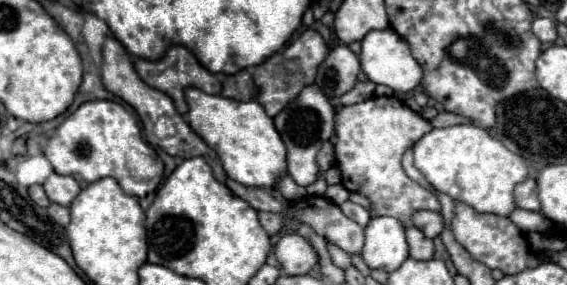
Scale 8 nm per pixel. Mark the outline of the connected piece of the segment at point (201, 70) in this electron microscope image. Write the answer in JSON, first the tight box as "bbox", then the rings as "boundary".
{"bbox":[134,46,220,114],"boundary":[[[172,46],[172,48],[166,52],[166,56],[160,58],[160,60],[156,60],[156,62],[138,58],[138,60],[134,62],[134,66],[136,66],[138,76],[140,76],[148,86],[152,86],[152,88],[156,88],[156,90],[162,90],[164,94],[168,94],[168,96],[174,100],[176,110],[178,110],[180,114],[186,114],[186,98],[184,98],[184,90],[186,90],[186,88],[198,88],[198,90],[202,90],[202,92],[206,92],[206,94],[220,94],[220,82],[216,80],[216,76],[214,76],[212,72],[208,72],[208,70],[194,58],[194,54],[192,54],[188,48],[184,48],[184,46]]]}

